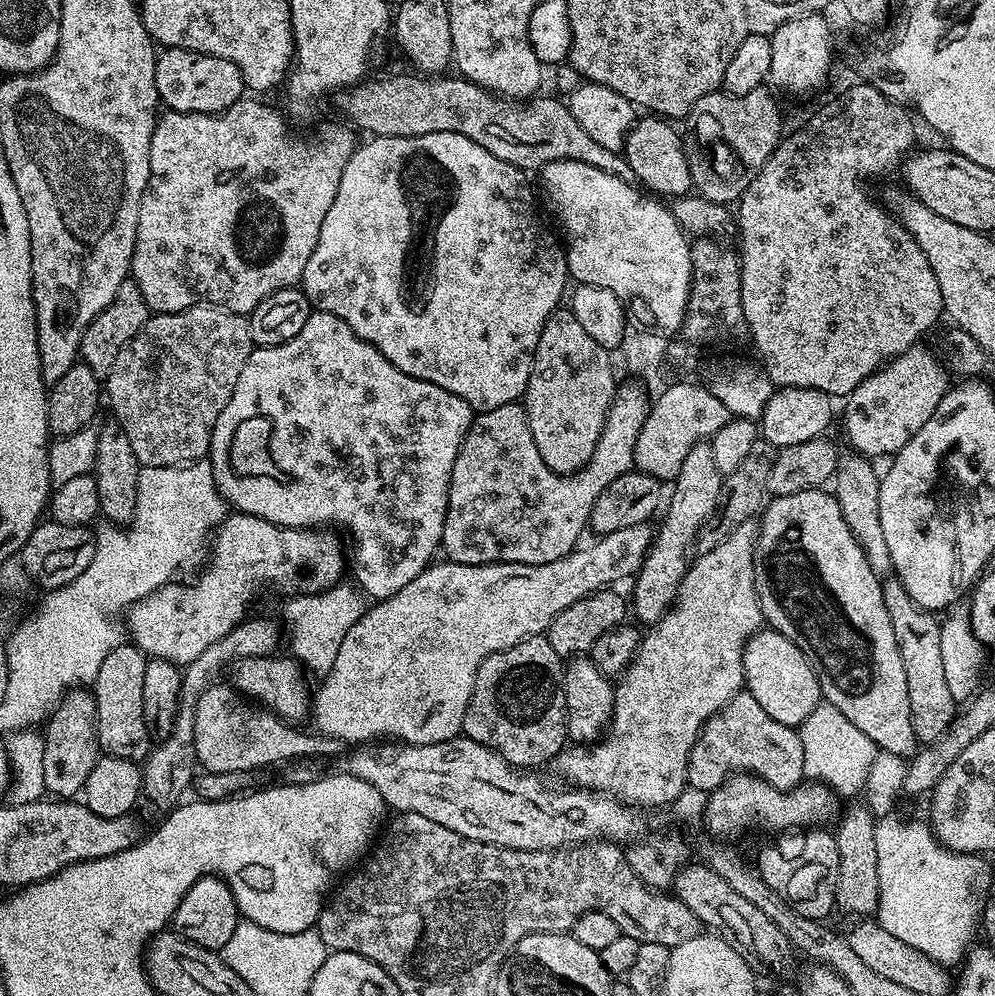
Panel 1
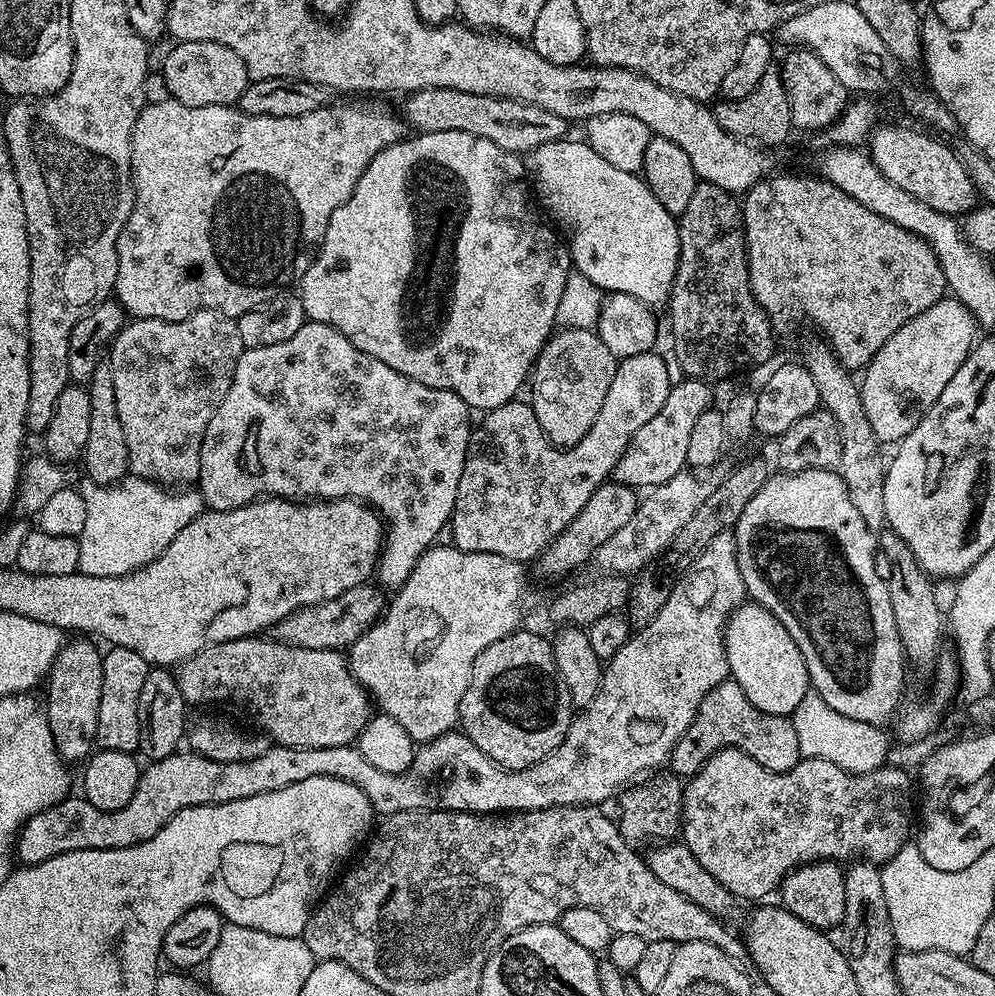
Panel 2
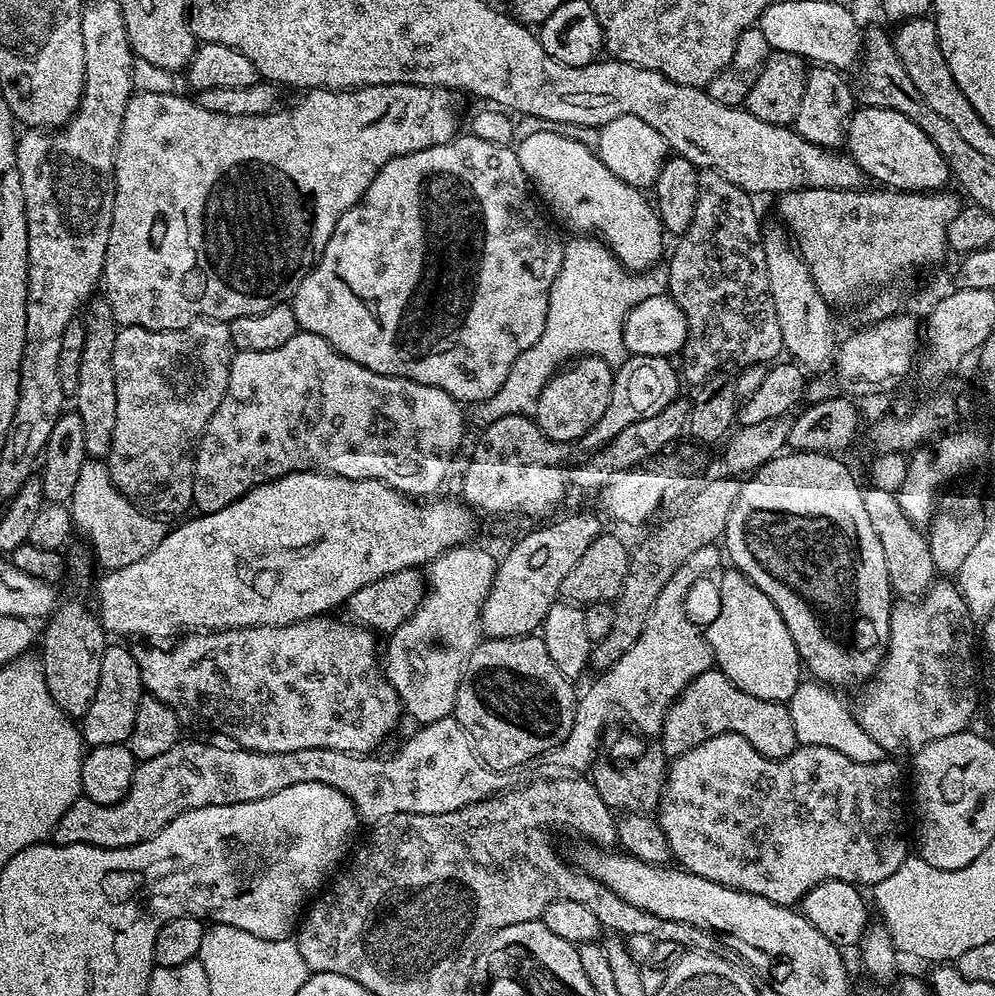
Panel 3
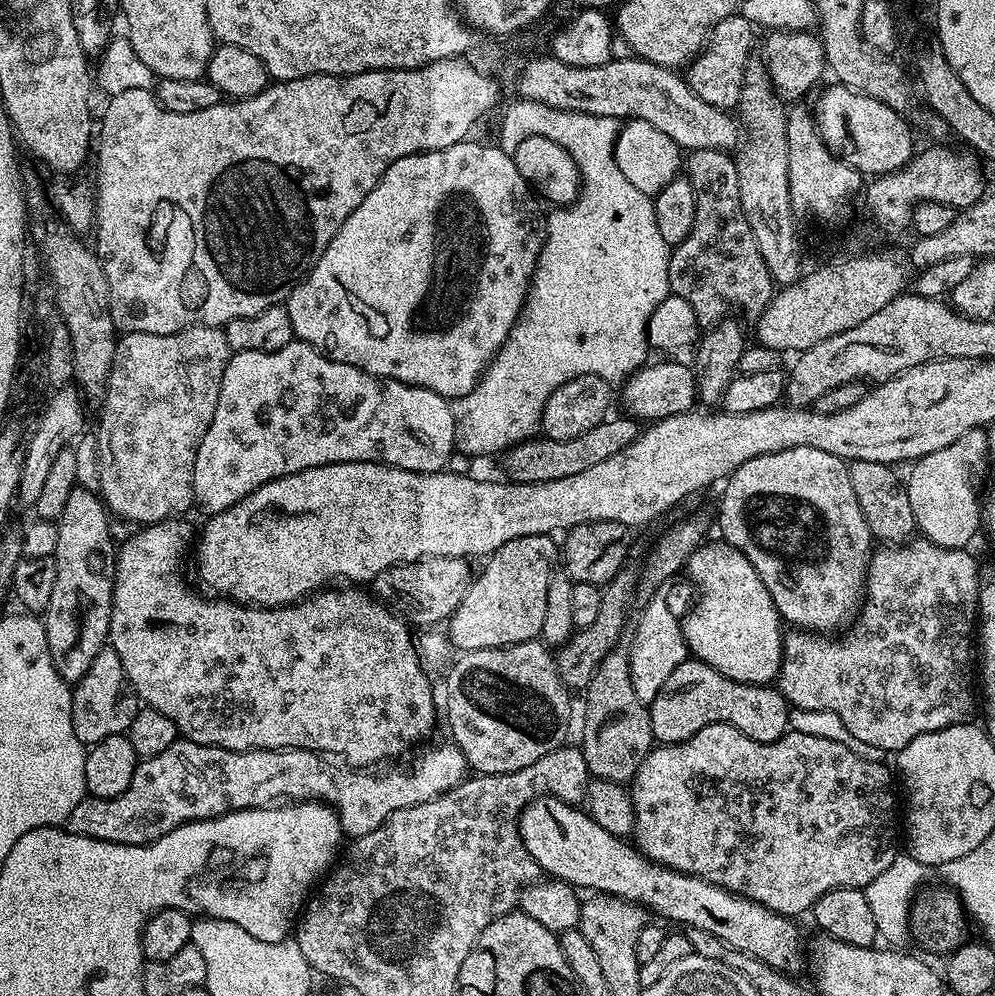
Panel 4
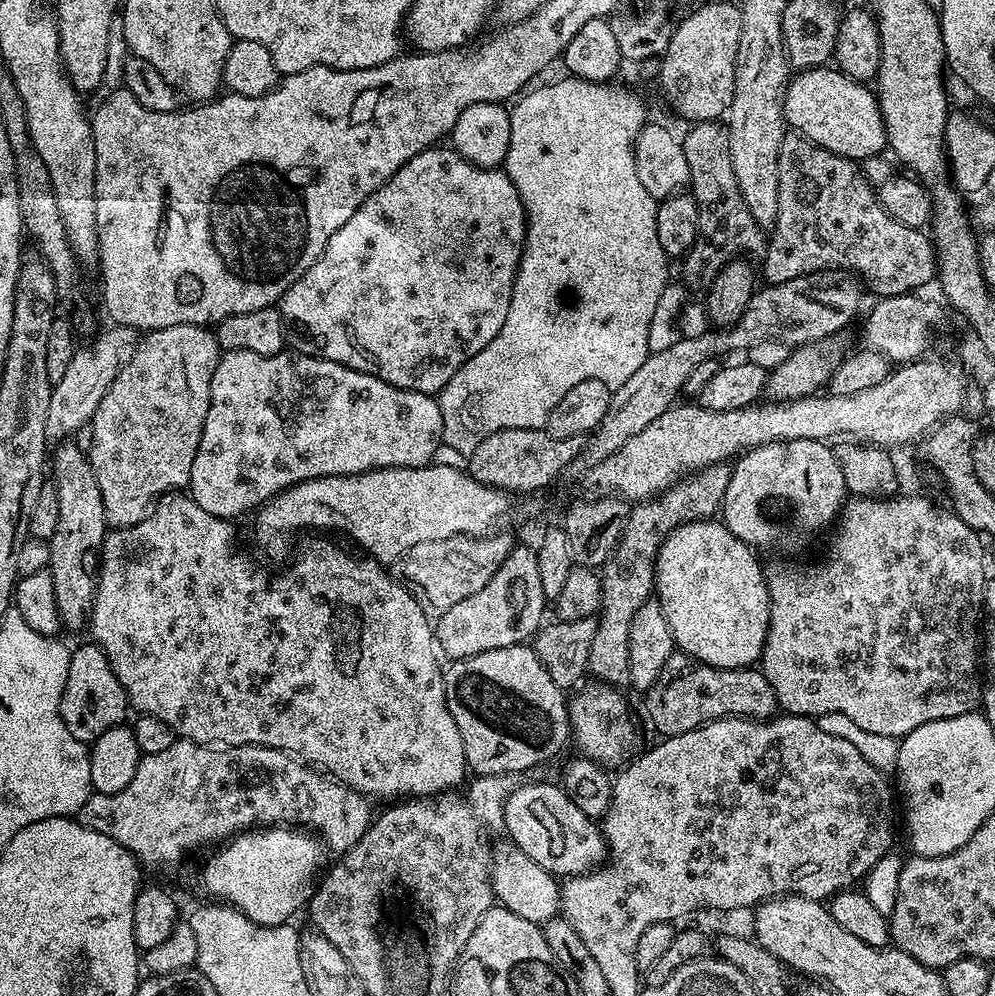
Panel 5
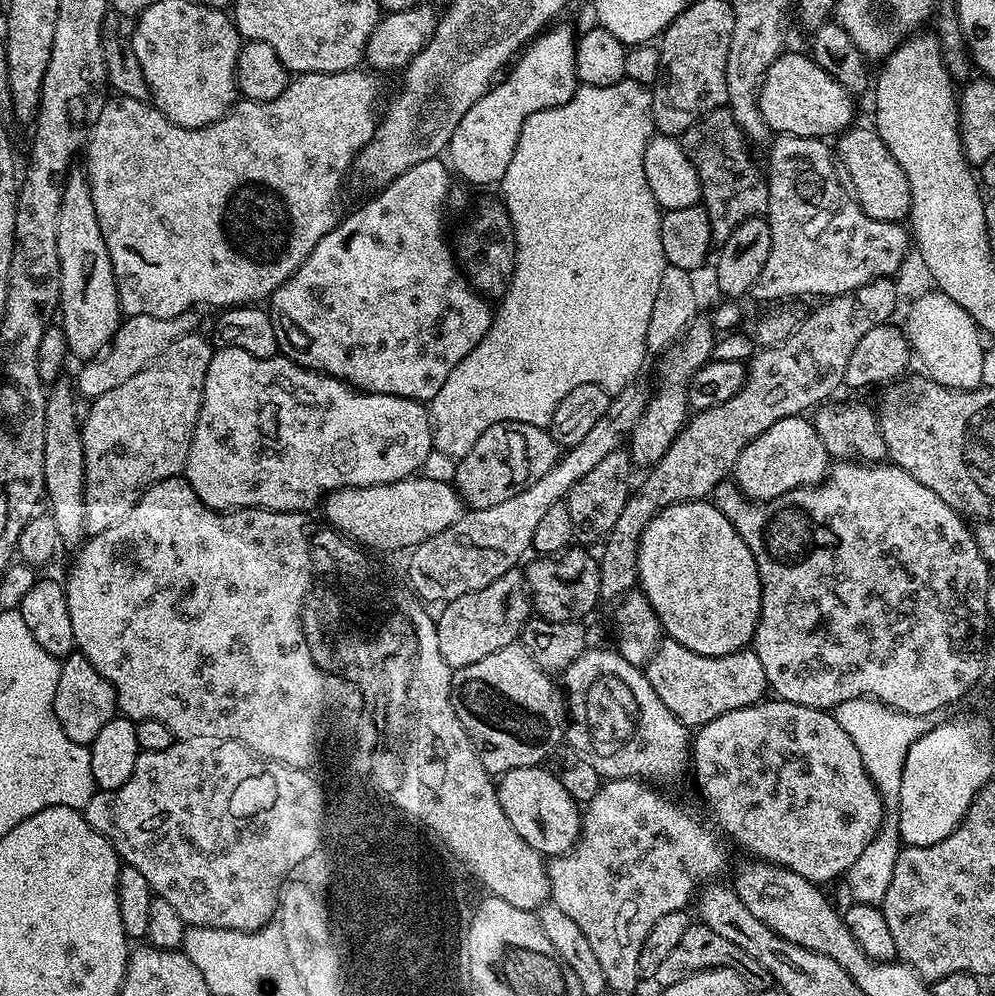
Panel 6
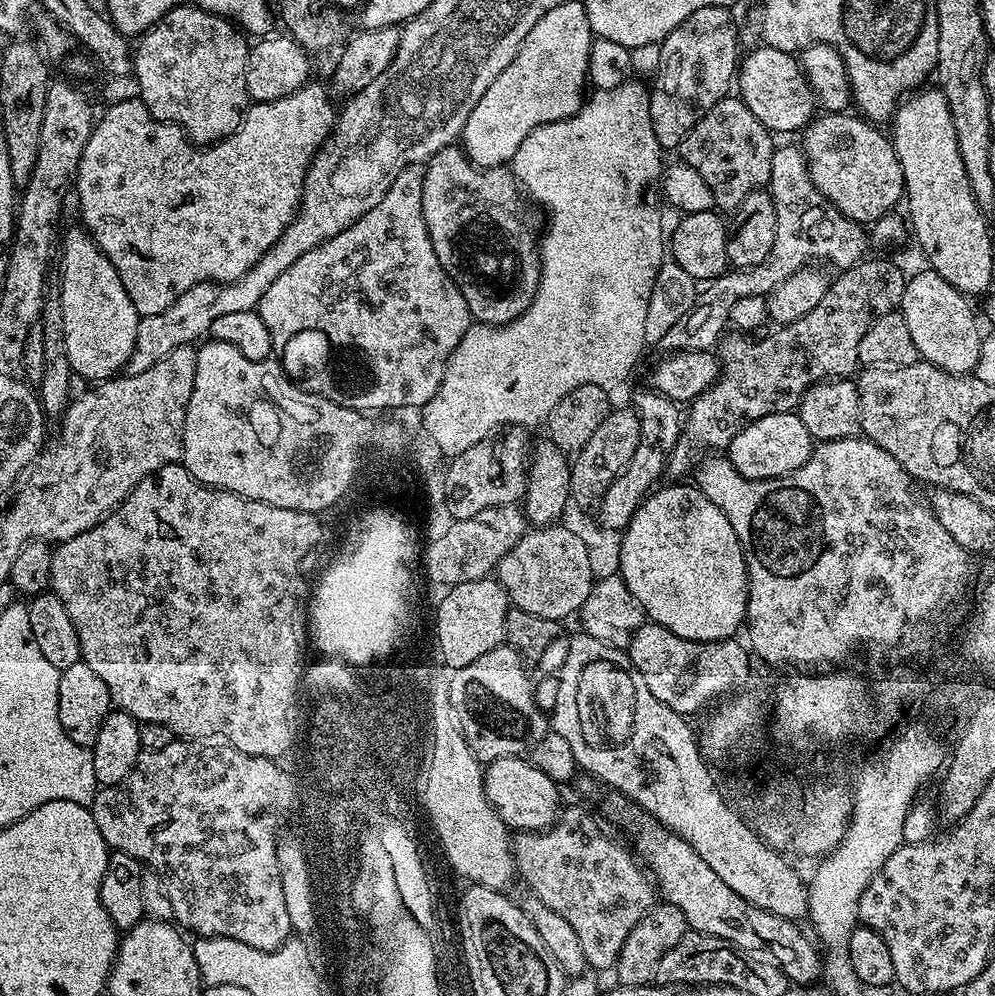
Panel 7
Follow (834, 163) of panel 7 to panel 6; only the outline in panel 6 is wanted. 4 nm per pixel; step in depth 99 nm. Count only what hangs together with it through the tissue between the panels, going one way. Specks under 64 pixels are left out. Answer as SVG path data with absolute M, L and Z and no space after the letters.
M853 126L847 132L839 133L839 140L838 160L846 176L848 171L848 176L852 179L850 188L862 210L866 210L870 218L893 222L907 221L908 211L912 205L910 182L906 182L906 174L902 166L894 162L886 142L882 142L882 138L871 127L859 128L859 126Z

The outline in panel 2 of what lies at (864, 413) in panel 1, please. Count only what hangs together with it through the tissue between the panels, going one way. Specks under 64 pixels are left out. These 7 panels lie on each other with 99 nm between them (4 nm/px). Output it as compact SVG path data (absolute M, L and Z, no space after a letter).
M945 298L934 302L930 310L924 310L910 322L906 322L874 354L874 358L863 369L859 381L862 406L870 430L874 430L877 440L884 446L900 443L924 415L938 402L938 394L946 390L946 382L958 374L958 366L968 357L977 343L978 325L976 316L955 298Z

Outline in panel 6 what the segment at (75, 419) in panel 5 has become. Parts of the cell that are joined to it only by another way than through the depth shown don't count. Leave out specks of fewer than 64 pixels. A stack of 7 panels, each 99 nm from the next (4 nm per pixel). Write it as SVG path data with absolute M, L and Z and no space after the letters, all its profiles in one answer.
M190 311L174 318L150 318L150 314L142 314L121 319L112 343L99 356L89 359L85 363L88 365L74 376L75 391L81 397L95 398L106 394L106 390L114 390L114 386L122 386L122 382L134 378L134 374L148 367L154 358L158 358L158 354L178 342L178 338L193 335L197 331L196 315L195 311Z

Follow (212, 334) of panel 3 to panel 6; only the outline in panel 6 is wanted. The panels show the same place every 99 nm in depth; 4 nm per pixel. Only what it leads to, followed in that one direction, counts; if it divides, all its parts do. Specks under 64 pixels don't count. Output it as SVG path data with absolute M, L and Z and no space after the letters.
M207 335L178 338L134 378L106 390L86 408L80 433L84 447L84 531L110 530L157 480L179 476L188 465L190 442L202 406L206 370L214 348Z

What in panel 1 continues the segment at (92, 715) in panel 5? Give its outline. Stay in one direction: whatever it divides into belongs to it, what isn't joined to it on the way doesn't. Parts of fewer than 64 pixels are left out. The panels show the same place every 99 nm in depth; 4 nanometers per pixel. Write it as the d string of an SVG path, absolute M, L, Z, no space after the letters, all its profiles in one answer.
M119 644L98 666L94 681L96 697L96 740L101 753L143 761L150 751L150 737L146 718L142 714L142 681L146 679L146 666L149 657L145 656L135 644Z

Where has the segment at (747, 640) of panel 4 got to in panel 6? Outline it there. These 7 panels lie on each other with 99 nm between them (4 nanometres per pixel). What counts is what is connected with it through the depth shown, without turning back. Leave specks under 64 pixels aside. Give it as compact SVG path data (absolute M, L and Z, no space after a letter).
M708 500L678 502L664 508L646 526L638 546L636 574L639 591L654 606L660 627L667 639L676 640L694 654L721 656L747 649L756 639L760 617L760 575L750 554L750 546L742 542L738 530Z

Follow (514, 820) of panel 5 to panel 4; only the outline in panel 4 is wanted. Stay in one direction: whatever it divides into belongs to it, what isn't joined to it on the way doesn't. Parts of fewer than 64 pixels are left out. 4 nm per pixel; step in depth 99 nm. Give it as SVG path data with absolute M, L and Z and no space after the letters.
M536 796L520 814L520 833L526 850L530 850L530 858L534 858L534 862L538 862L541 873L549 877L563 880L564 883L572 885L577 890L592 888L588 890L596 894L638 902L640 907L649 913L657 912L658 915L673 920L676 923L673 925L697 928L714 934L722 938L722 942L754 958L766 961L779 972L796 974L803 964L805 967L806 948L800 945L800 932L792 925L795 923L789 917L779 916L766 906L753 900L747 900L744 896L738 896L735 892L727 892L725 888L711 884L703 876L688 876L685 872L675 872L672 868L655 864L643 852L630 846L627 839L610 834L610 830L602 830L602 826L598 826L598 822L594 822L594 818L589 816L583 807L567 804L553 796Z

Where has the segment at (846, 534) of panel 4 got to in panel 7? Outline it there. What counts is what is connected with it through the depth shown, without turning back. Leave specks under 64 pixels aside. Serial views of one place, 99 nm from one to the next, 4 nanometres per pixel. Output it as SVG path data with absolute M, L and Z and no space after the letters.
M795 411L779 412L778 414L766 414L766 418L758 418L754 422L747 424L730 442L730 446L726 449L726 455L728 461L738 470L738 474L742 474L747 480L767 482L801 468L812 456L813 447L813 438L806 430L806 426L802 422L800 415Z

